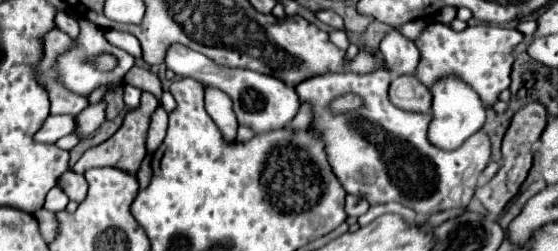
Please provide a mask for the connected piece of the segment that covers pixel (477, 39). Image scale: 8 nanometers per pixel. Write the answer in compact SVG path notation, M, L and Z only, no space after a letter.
M435 22L423 28L415 46L421 52L415 78L433 88L435 82L447 76L459 76L469 84L481 98L487 112L493 112L493 106L499 102L499 94L511 84L511 66L513 66L513 46L522 42L523 34L515 28L501 26L469 26L463 32L455 32L451 26Z

